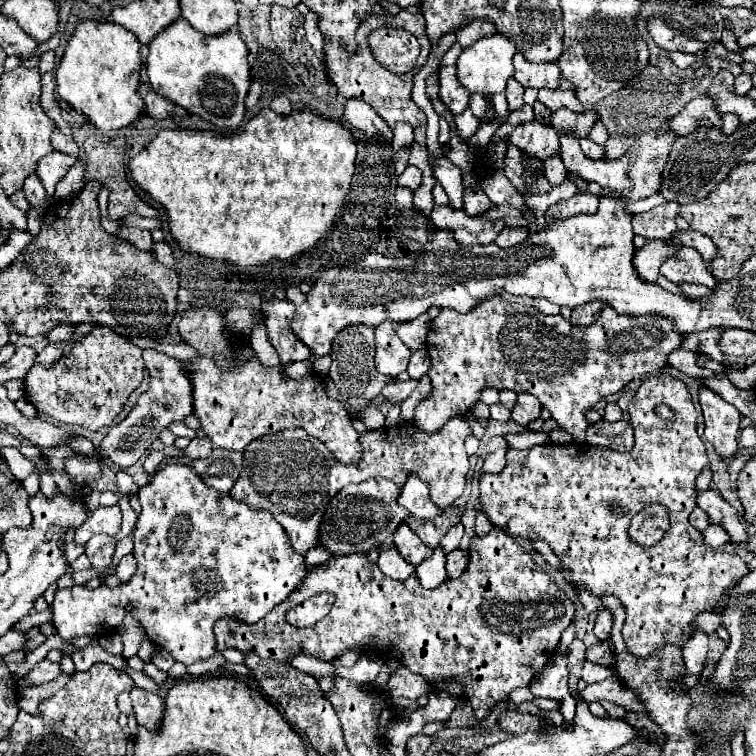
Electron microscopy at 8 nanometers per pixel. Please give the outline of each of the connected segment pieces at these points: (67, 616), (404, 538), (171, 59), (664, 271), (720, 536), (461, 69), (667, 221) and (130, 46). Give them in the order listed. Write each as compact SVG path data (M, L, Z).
M168 463L164 465L148 485L144 485L138 493L138 499L140 499L140 505L142 505L142 513L138 515L138 521L136 521L136 529L134 529L134 559L136 559L136 573L122 585L118 587L112 587L112 589L88 589L88 587L82 587L82 585L74 585L70 589L58 589L56 595L54 595L54 627L56 627L56 633L62 637L62 639L72 639L72 637L78 637L78 635L104 635L108 631L116 630L125 616L125 609L129 605L132 605L132 615L134 619L144 627L148 639L160 647L160 649L166 649L168 653L174 655L176 661L184 663L184 665L190 665L198 659L208 659L210 655L216 653L216 643L214 643L214 623L222 617L246 617L246 623L258 623L268 611L272 611L278 603L282 603L298 585L300 581L304 579L304 573L306 573L306 563L304 563L304 557L296 551L292 551L292 545L288 543L288 535L284 533L284 527L280 527L280 523L276 523L276 519L272 515L268 515L268 511L260 511L260 509L252 509L248 507L246 503L240 503L236 499L232 499L230 495L224 495L224 493L218 493L216 489L204 485L204 481L198 477L198 473L188 467L188 465L182 465L182 463Z
M402 523L402 525L398 527L398 531L394 533L394 543L396 543L396 549L400 551L400 555L402 555L408 563L412 563L414 567L420 565L424 559L428 559L428 557L434 553L434 549L432 549L432 547L426 547L426 545L412 533L412 529L410 529L406 523Z
M178 19L150 43L146 69L152 89L174 105L184 107L188 113L196 113L220 129L236 129L244 121L250 65L246 43L240 39L238 31L208 37L196 31L188 21Z
M682 247L676 251L676 255L664 261L660 267L660 275L664 275L668 281L676 285L700 283L708 289L716 289L716 279L710 279L704 259L700 259L700 253L692 247Z
M710 525L708 529L702 531L702 537L704 537L706 547L720 547L730 541L728 533L724 533L724 529L720 525Z
M496 33L488 39L480 39L472 47L464 49L458 57L458 81L464 85L468 93L482 93L482 95L496 95L506 89L508 79L514 75L512 57L516 55L516 47L510 39Z
M666 203L660 207L654 207L652 211L634 215L632 227L636 235L642 235L644 239L668 239L676 231L674 219L678 217L678 203Z
M84 21L70 37L56 69L58 95L76 111L82 111L100 131L128 127L144 109L144 101L138 95L140 67L142 57L136 35L116 23Z

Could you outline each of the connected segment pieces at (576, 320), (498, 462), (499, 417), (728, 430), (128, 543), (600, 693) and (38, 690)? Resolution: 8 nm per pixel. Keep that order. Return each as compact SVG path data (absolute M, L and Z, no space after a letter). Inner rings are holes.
M586 303L586 305L580 305L576 309L572 309L572 317L570 317L570 323L574 325L590 325L598 319L602 311L602 303Z
M496 449L490 453L484 461L484 471L486 473L500 473L502 467L506 466L506 451L508 449Z
M496 403L490 407L490 419L494 421L508 421L510 419L510 409L506 409L502 403Z
M706 387L698 391L698 399L704 415L704 437L712 443L716 455L722 461L734 457L738 445L736 435L740 429L740 413L736 407Z
M126 537L126 539L122 539L122 541L118 541L116 543L116 550L114 551L114 557L110 569L107 570L107 575L114 574L118 563L124 557L124 555L128 555L132 551L132 537Z
M610 675L608 679L604 679L604 681L596 683L596 685L588 685L584 691L578 691L578 697L580 697L582 701L586 701L586 703L608 699L608 701L624 707L624 709L630 711L630 713L632 713L632 711L634 711L634 713L642 711L642 703L636 699L636 695L634 695L630 689L626 689L626 687L620 683L620 679L618 679L616 675Z
M62 673L60 677L56 677L56 679L50 681L50 683L22 689L22 691L18 693L18 707L24 709L24 711L28 711L28 713L32 713L32 715L36 715L36 713L38 713L38 703L40 703L42 699L48 699L50 695L54 695L60 687L64 687L70 677L72 677L72 675Z

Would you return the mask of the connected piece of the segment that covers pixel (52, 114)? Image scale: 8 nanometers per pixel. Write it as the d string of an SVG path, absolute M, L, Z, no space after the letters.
M46 73L42 75L42 97L40 97L40 105L44 109L44 113L58 125L62 127L62 117L60 117L60 105L56 101L56 95L54 95L54 75L52 73Z

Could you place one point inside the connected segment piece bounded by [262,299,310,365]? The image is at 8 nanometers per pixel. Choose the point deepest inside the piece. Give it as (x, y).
(277, 314)

